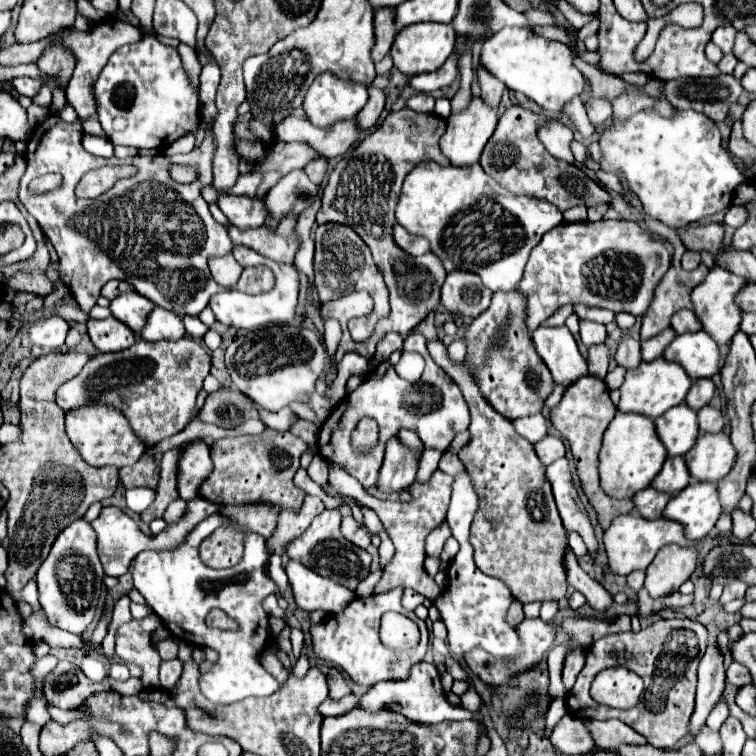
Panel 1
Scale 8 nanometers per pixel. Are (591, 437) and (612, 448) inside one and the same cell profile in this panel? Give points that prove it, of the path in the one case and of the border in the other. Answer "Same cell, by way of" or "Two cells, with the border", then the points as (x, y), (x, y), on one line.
Two cells, with the border (616, 409), (615, 417), (611, 420), (607, 430), (605, 430), (603, 445), (599, 452), (600, 483), (604, 491), (613, 498), (633, 499)

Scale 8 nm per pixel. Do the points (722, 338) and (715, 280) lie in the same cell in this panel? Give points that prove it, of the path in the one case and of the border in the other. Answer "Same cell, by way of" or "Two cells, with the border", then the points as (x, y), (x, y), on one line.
Same cell, by way of (720, 304)

